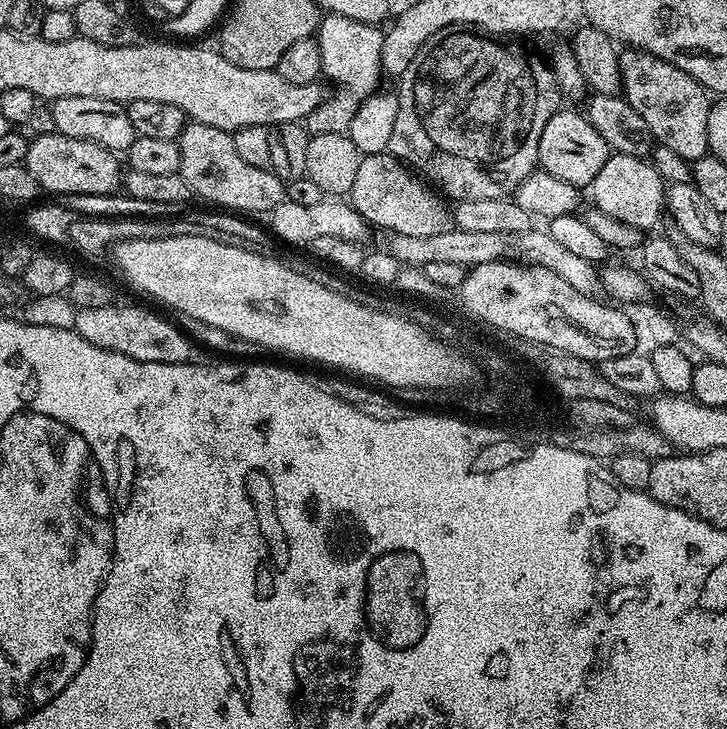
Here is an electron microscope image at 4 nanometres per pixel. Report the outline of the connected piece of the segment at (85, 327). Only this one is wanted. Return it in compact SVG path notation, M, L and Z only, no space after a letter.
M124 304L111 308L81 308L76 314L75 331L86 342L90 342L99 348L105 348L107 352L117 352L126 354L135 360L142 362L162 362L163 364L186 364L193 359L192 356L198 350L197 345L177 325L172 325L170 321L163 320L156 312L151 312L148 308L139 308L136 304Z

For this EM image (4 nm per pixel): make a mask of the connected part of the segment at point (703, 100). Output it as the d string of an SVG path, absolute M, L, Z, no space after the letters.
M629 47L623 51L619 53L622 95L625 102L642 116L642 122L646 122L649 137L687 162L709 155L706 138L709 93L693 76L686 74L686 70L678 70L678 66L654 54Z

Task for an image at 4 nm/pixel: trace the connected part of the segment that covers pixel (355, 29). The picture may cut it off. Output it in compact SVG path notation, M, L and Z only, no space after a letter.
M335 14L321 19L318 39L322 50L322 76L325 81L333 80L340 89L333 96L331 93L308 117L306 128L309 133L344 132L361 104L381 87L385 33L378 29L376 24L363 24L360 20Z

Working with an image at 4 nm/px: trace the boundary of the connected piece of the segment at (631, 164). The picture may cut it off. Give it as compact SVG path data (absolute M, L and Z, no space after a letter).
M612 154L586 186L586 196L592 199L591 207L600 216L609 216L618 222L647 230L659 222L660 212L662 216L665 209L666 184L647 159Z

